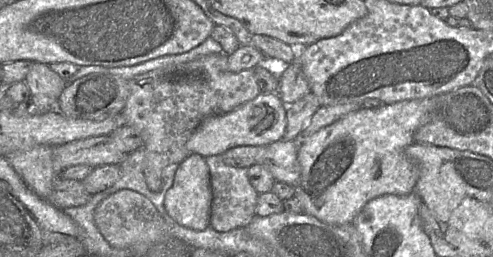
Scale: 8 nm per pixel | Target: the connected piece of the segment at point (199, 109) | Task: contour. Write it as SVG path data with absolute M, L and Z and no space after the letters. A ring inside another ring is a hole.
M225 53L210 54L140 74L129 79L128 85L129 98L122 114L125 125L141 134L145 154L144 177L153 192L161 189L162 170L170 164L180 164L189 155L186 143L206 117L229 113L261 93L255 68L231 72Z

